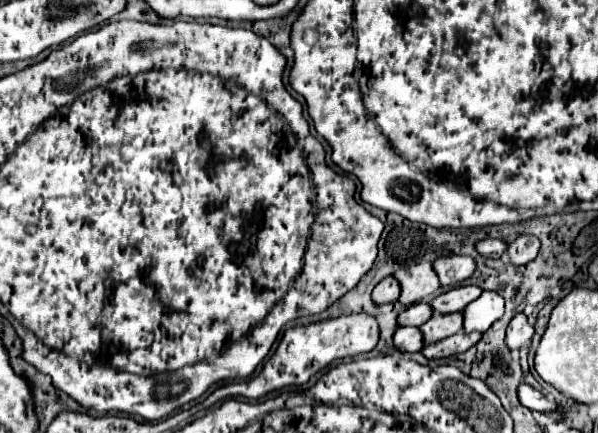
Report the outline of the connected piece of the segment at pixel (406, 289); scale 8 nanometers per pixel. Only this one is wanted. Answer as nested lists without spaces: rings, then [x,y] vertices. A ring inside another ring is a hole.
[[[428,261],[400,269],[394,273],[394,277],[400,281],[400,287],[402,287],[402,295],[398,299],[402,305],[418,303],[440,287],[440,279],[436,271],[432,271],[432,263]]]

